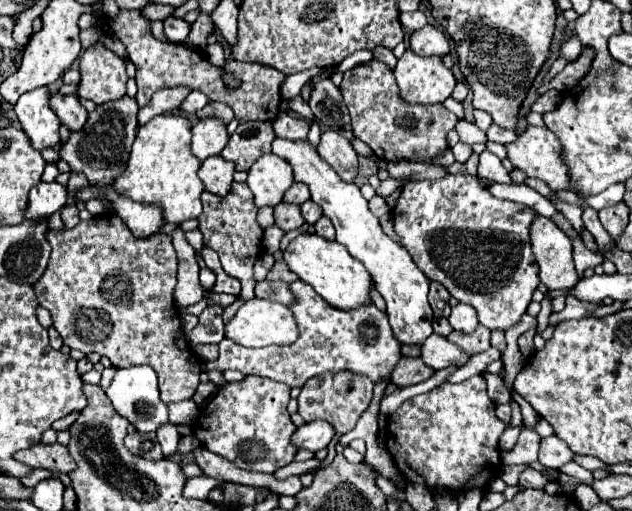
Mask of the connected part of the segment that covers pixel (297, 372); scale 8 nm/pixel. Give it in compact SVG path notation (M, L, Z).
M302 280L292 282L292 292L298 296L298 302L290 308L300 328L300 336L292 346L288 348L266 346L256 350L256 348L242 348L232 340L224 338L218 344L220 346L218 360L206 362L205 371L238 370L246 376L254 374L254 376L278 380L282 384L288 384L290 388L296 386L302 388L306 380L312 376L324 372L342 372L342 370L364 374L374 382L388 380L390 372L394 370L394 364L400 360L400 344L398 340L394 340L394 334L390 332L390 324L384 312L380 312L374 304L350 312L332 308L320 294L316 294Z

